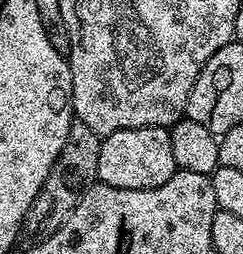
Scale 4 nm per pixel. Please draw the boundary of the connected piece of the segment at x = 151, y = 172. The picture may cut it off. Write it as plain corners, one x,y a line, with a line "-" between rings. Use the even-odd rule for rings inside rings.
160,125
120,129
112,133
110,137
104,138
99,147
97,181
102,185
120,189
163,187
163,183
167,183
167,179
171,179
171,175
177,170
175,154
171,151
169,129

